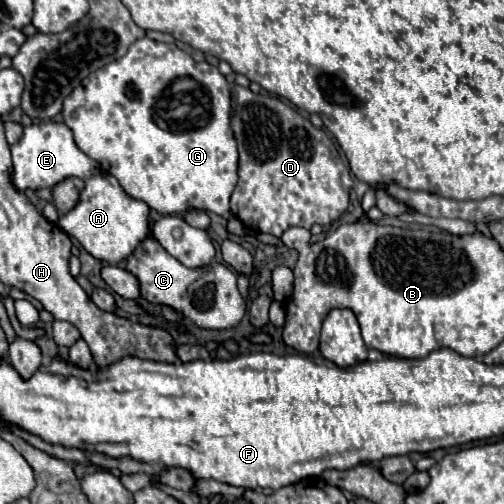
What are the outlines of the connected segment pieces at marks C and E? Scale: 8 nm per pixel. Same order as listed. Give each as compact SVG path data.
M152 236L144 238L126 262L126 270L140 282L142 298L146 298L150 304L164 304L174 308L198 328L234 328L246 314L246 302L236 286L236 272L224 264L210 262L202 268L186 268L176 258L172 258Z
M38 122L24 128L22 140L14 146L10 146L12 152L12 164L14 164L14 176L12 182L18 190L38 190L38 188L52 188L60 180L76 176L86 180L88 176L94 176L100 172L100 166L96 160L80 152L80 148L74 144L72 130L64 122Z

